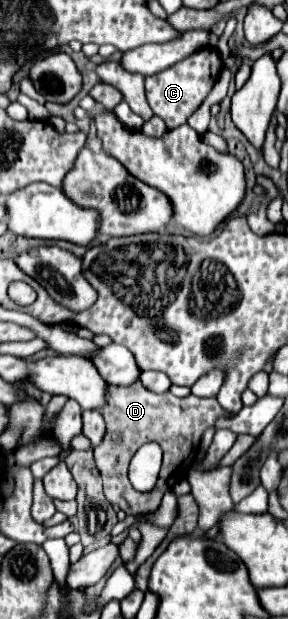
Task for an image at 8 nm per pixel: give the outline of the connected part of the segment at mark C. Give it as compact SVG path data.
M200 48L200 52L194 52L188 56L188 60L182 60L180 64L174 64L154 76L145 79L145 92L148 104L156 116L160 116L168 130L184 124L188 116L204 102L208 92L214 88L220 72L222 72L222 56L216 50L216 64L212 62L212 48Z

